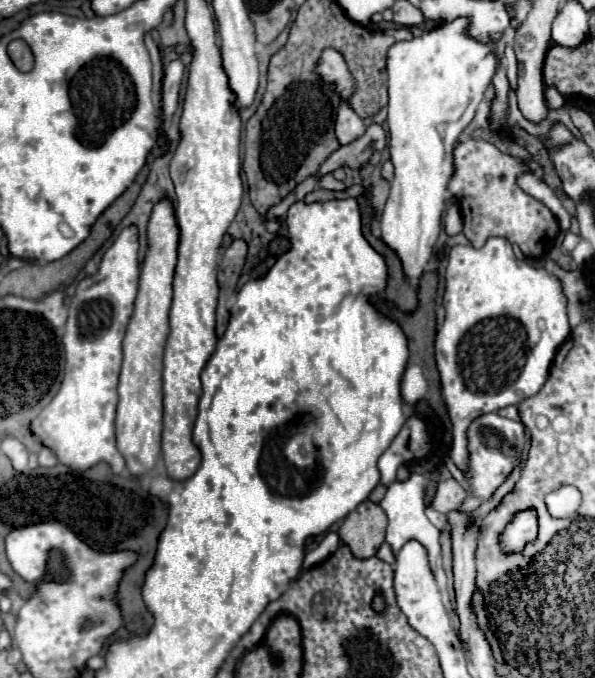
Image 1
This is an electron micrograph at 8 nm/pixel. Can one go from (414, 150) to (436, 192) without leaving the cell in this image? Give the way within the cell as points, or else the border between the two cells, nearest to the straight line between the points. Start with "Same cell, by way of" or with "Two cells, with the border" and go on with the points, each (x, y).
Same cell, by way of (418, 164)

